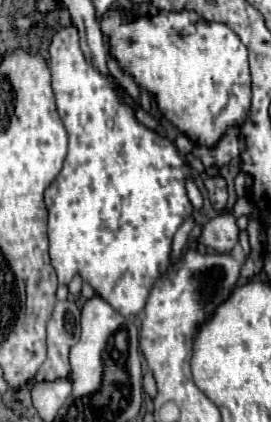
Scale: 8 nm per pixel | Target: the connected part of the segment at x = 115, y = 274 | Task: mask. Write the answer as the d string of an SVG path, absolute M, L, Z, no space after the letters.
M67 27L61 29L55 37L53 43L49 47L49 67L51 67L51 83L53 83L53 93L57 99L57 111L63 119L63 125L69 133L69 153L67 159L63 163L61 173L57 175L57 179L49 185L49 189L45 191L45 203L47 203L47 211L49 211L49 255L51 255L51 263L57 271L59 283L67 285L75 273L79 273L83 277L83 281L87 281L101 297L105 297L105 301L109 301L109 305L113 305L113 309L117 309L121 315L129 317L129 315L137 315L143 307L145 307L145 299L149 295L149 289L153 287L153 281L165 273L165 269L171 263L171 241L175 231L181 227L181 223L189 217L189 213L193 213L193 207L187 199L187 191L185 191L185 179L189 179L189 165L179 157L177 149L173 147L173 143L161 135L157 135L155 131L147 129L143 123L139 123L133 115L133 111L123 105L119 101L119 95L115 93L115 85L117 81L111 81L107 77L103 77L101 73L97 73L83 57L81 47L79 47L79 33L75 27Z

